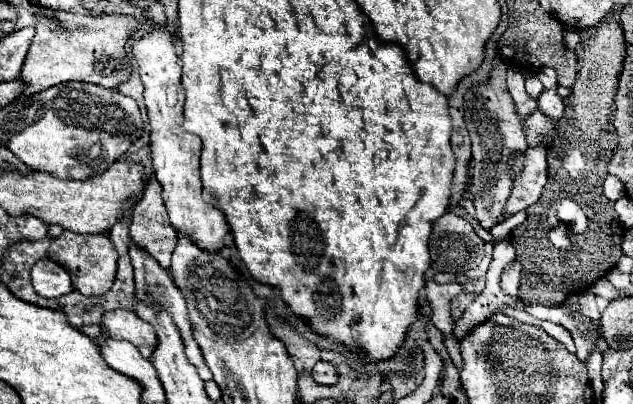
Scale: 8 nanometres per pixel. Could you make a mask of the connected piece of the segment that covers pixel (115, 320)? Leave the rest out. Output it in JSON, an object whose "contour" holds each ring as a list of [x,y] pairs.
{"contour":[[[111,310],[103,316],[103,326],[107,328],[109,336],[115,340],[127,340],[139,348],[139,352],[149,358],[157,344],[155,330],[151,324],[141,320],[131,310]]]}

